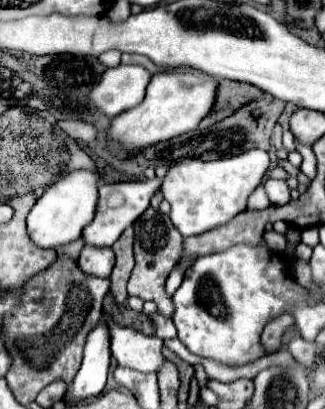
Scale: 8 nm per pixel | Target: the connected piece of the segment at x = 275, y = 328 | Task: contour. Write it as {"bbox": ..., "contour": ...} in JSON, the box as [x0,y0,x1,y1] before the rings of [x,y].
{"bbox":[262,315,294,355],"contour":[[[280,315],[274,321],[270,321],[262,333],[262,347],[264,347],[264,355],[276,353],[282,345],[282,335],[288,327],[294,325],[294,319],[290,315]]]}

